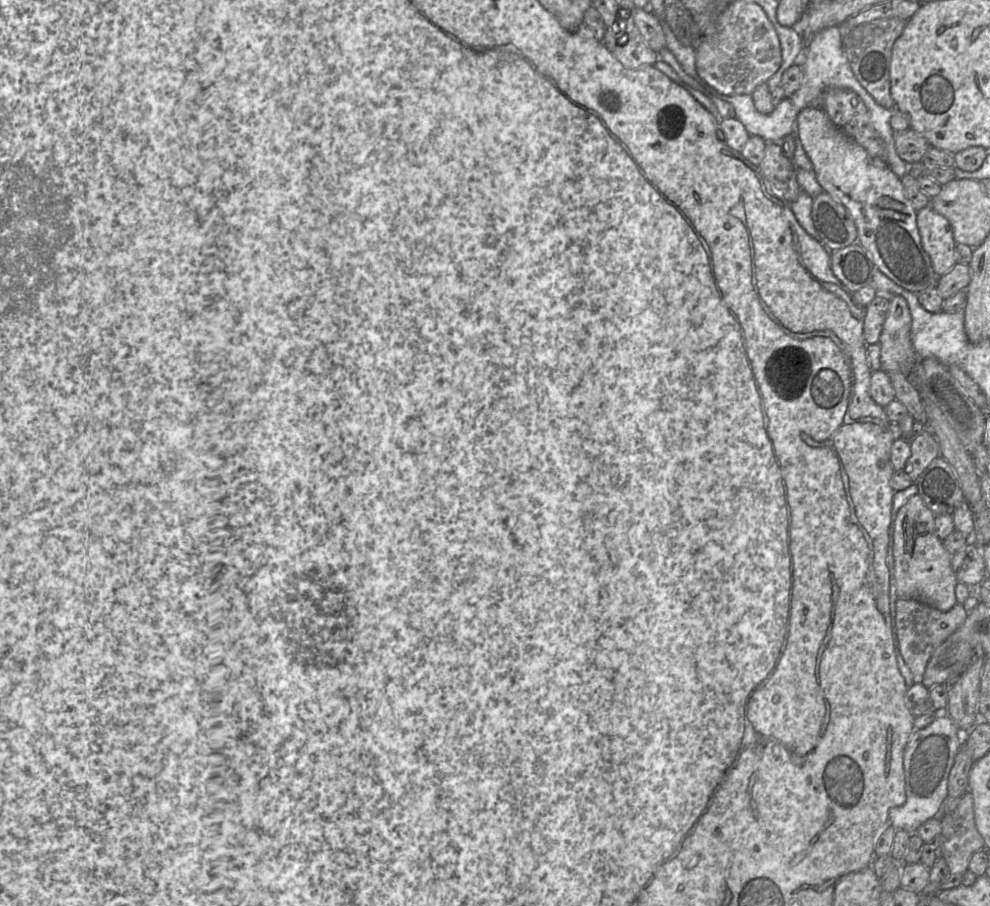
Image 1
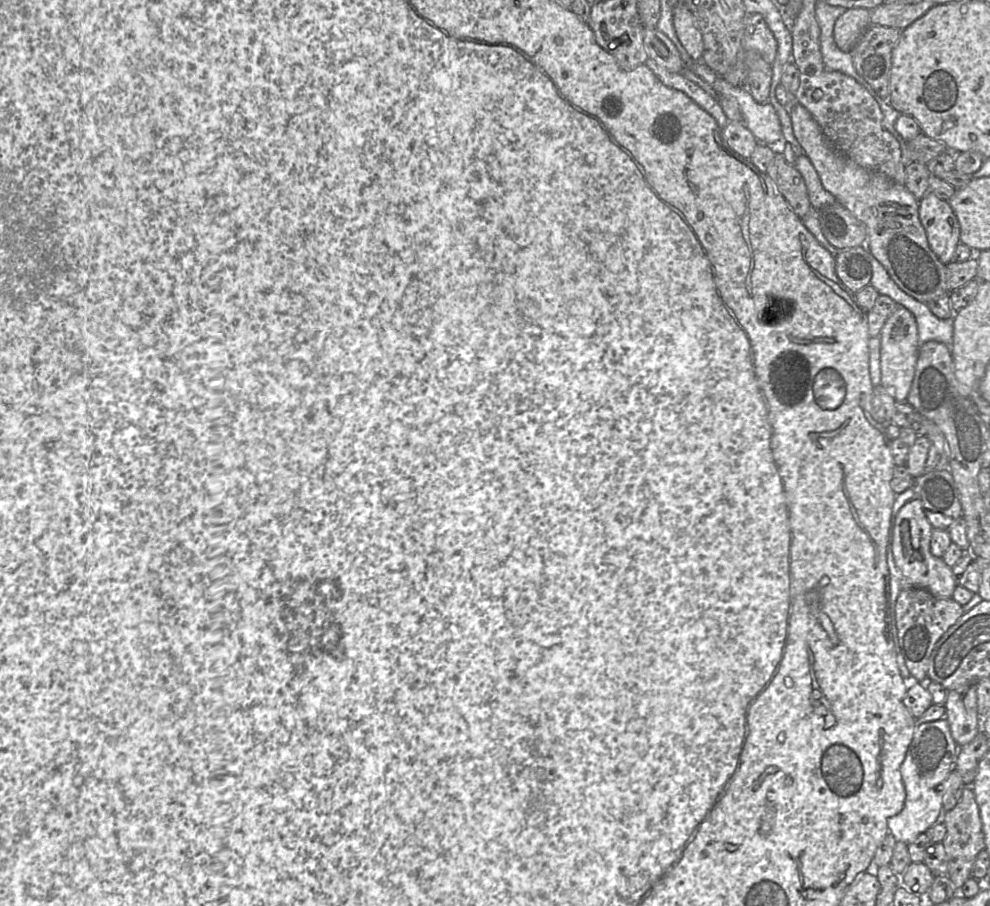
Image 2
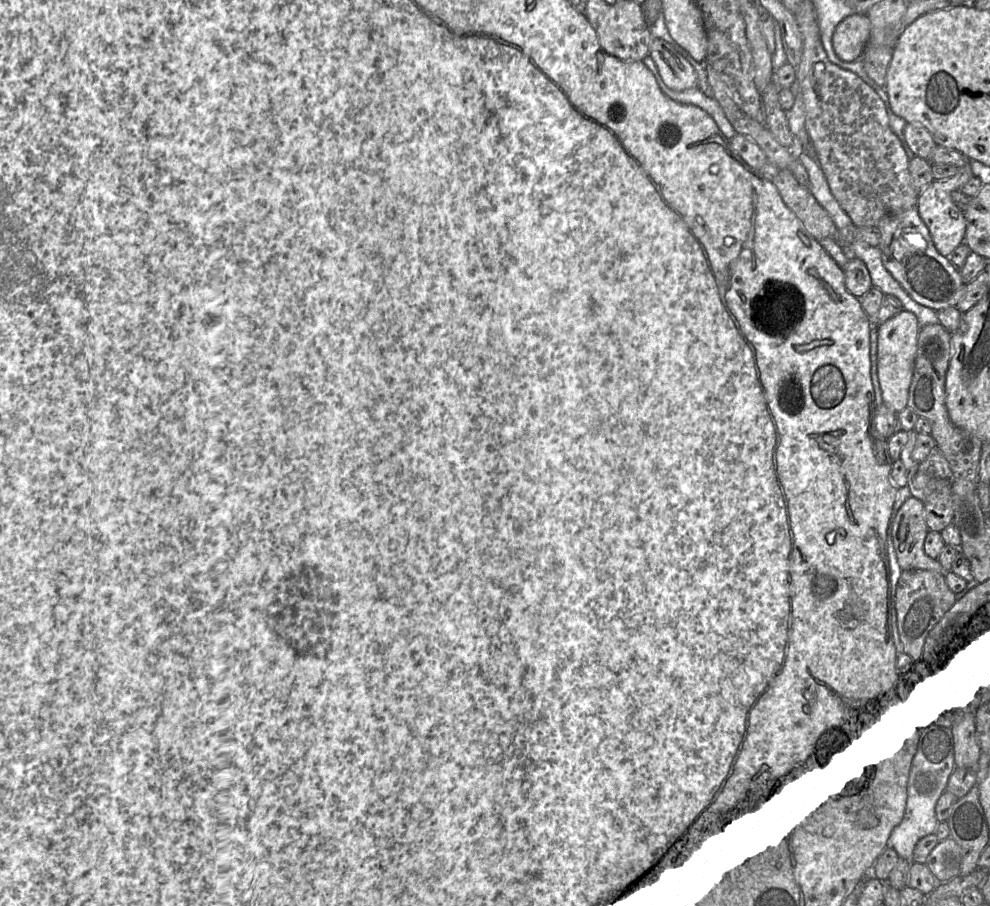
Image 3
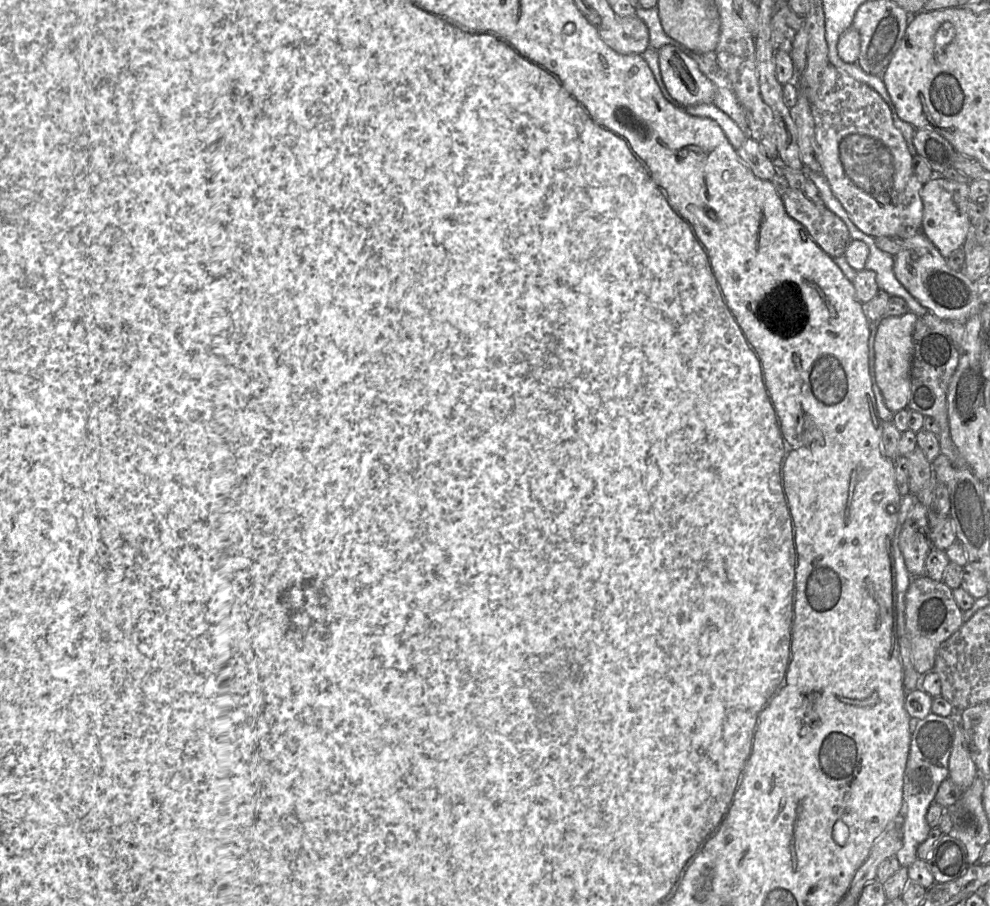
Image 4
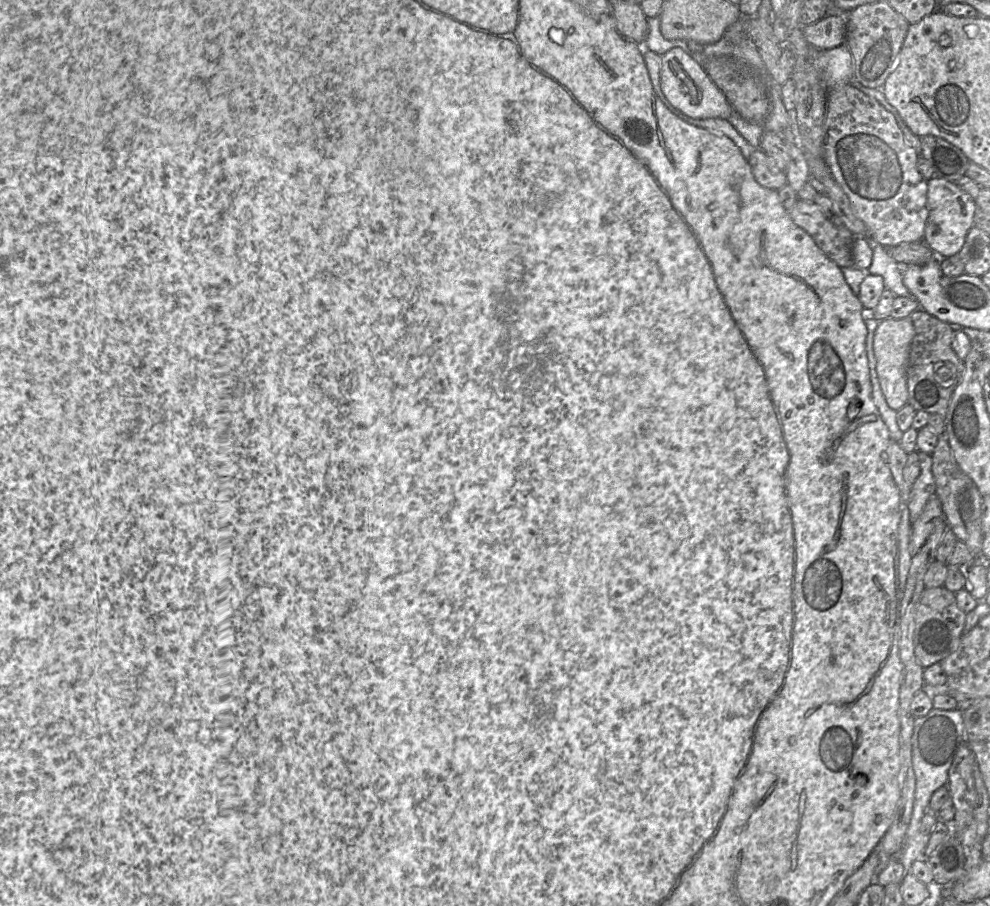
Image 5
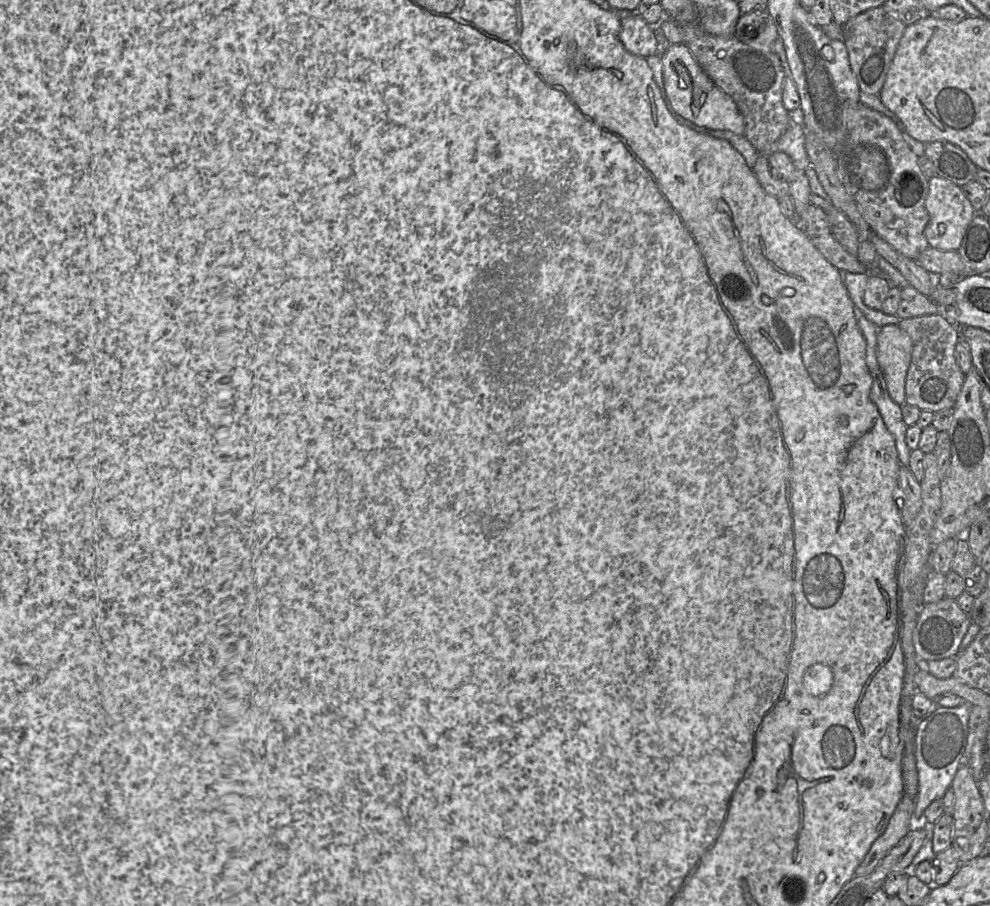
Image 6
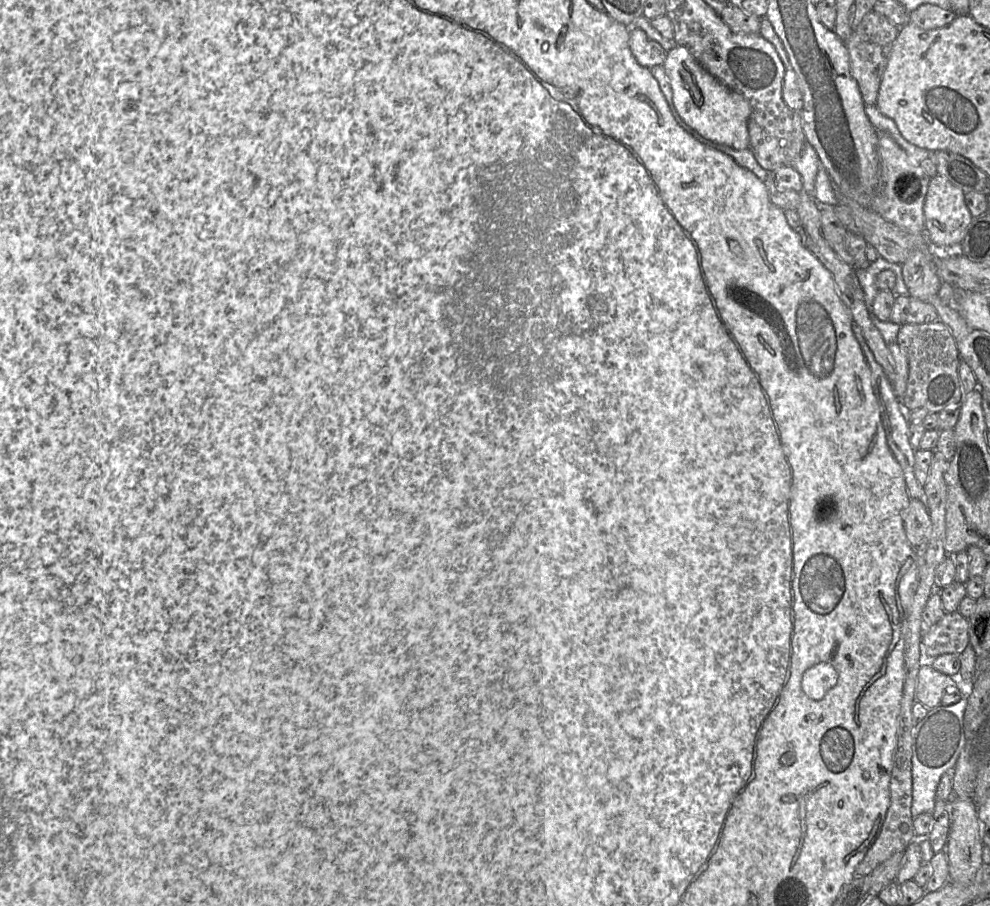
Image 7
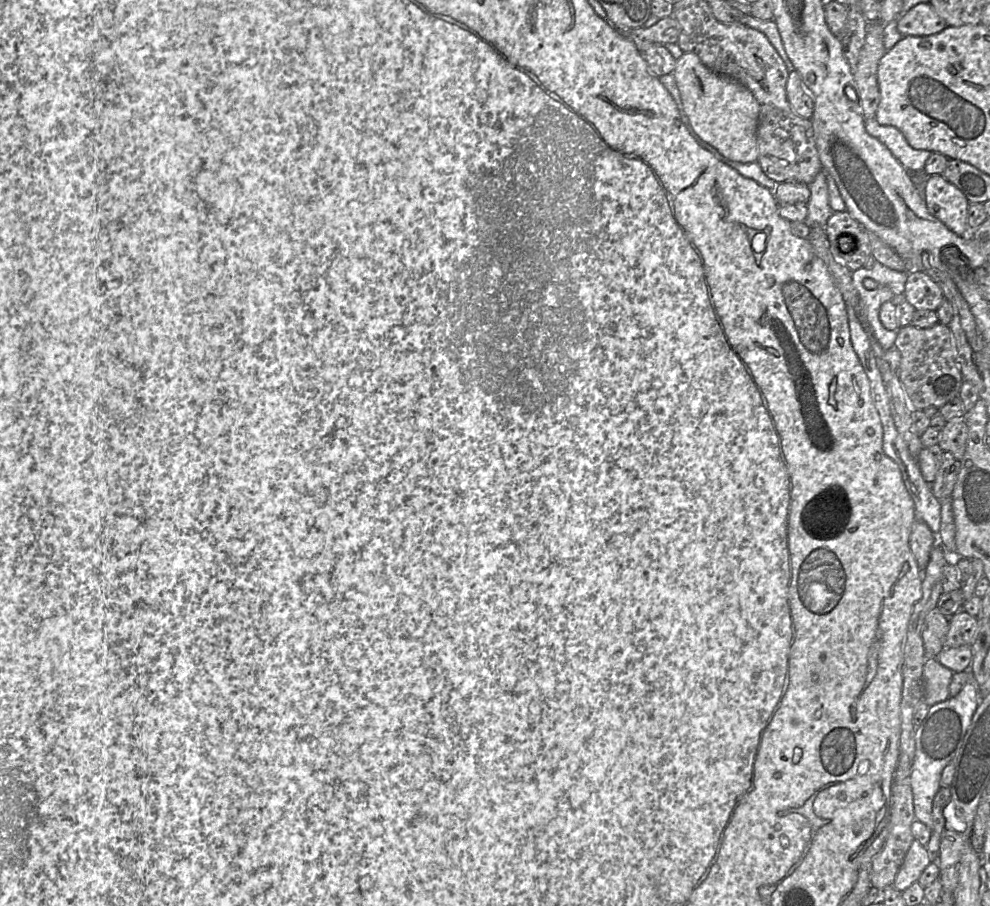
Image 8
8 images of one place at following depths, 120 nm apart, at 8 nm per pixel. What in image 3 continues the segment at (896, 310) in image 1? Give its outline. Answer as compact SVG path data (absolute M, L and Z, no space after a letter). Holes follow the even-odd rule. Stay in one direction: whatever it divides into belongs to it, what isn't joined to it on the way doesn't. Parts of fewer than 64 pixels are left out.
M900 311L878 328L877 369L883 404L896 412L908 407L909 389L915 367L920 324L912 312Z

